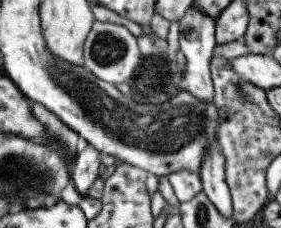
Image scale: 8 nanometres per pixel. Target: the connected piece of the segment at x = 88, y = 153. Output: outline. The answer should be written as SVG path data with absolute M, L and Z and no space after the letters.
M91 144L79 152L73 158L73 170L70 175L75 190L81 196L86 196L89 186L97 178L98 166L100 166L101 154Z

